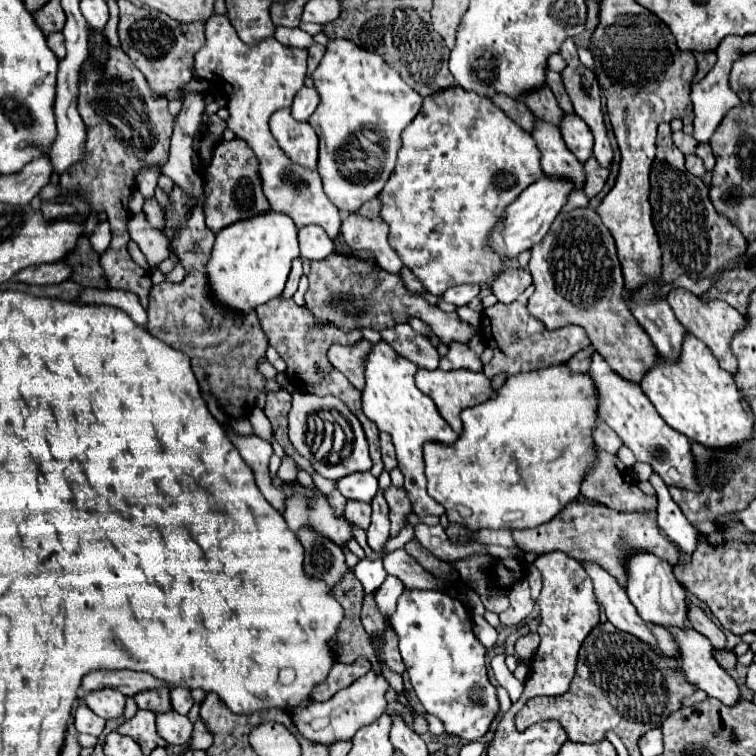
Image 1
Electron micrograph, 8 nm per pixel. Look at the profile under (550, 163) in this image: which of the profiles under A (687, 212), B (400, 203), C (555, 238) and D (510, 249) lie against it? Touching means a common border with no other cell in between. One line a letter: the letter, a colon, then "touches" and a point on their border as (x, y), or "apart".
A: apart
B: touches (539, 152)
C: apart
D: touches (562, 176)

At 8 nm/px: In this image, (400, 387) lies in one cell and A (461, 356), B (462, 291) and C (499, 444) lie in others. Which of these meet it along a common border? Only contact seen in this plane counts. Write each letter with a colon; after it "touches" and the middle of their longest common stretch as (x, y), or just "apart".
A: apart
B: apart
C: touches (424, 469)

